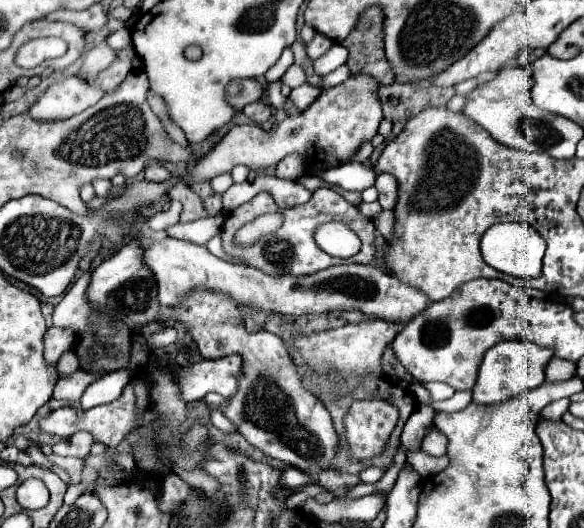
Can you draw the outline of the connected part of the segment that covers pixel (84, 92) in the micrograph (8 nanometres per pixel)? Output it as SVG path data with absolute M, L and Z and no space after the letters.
M61 77L29 107L29 115L33 119L69 119L97 103L101 97L103 93L85 81L77 77Z

